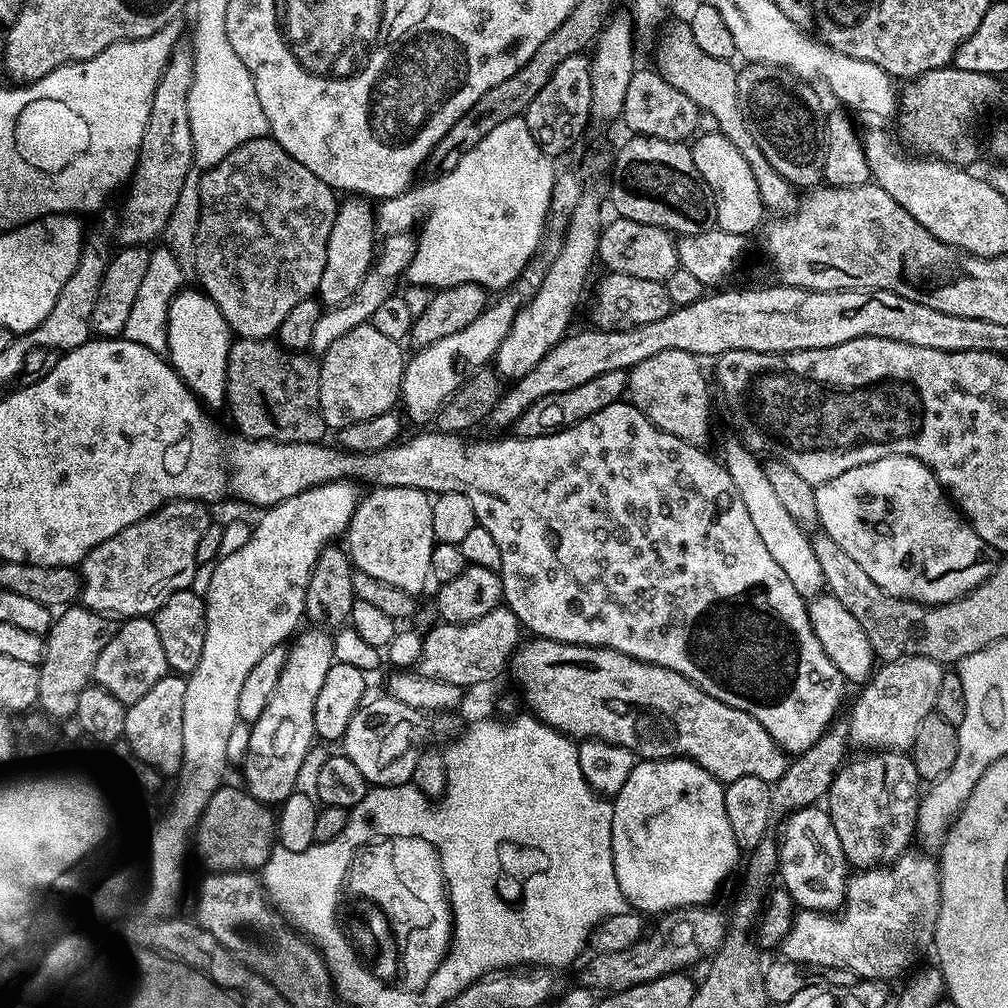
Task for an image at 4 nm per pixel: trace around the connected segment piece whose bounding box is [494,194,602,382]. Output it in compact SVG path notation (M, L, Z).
M591 194L585 195L568 219L561 246L551 257L542 286L538 286L538 290L521 308L502 346L498 346L494 357L494 371L497 376L508 382L521 380L523 376L530 374L530 370L534 370L534 366L538 366L538 362L542 362L542 358L546 358L546 354L550 354L550 350L559 340L569 335L573 327L572 315L580 304L588 271L591 270L592 263L595 265L598 260L596 247L600 241L601 227L600 208Z

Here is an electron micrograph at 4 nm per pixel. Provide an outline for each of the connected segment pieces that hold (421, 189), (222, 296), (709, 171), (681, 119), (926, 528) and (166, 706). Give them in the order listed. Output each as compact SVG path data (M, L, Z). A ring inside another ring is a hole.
M523 115L512 117L506 122L499 123L486 138L482 139L473 149L461 155L461 160L458 162L452 172L445 172L439 175L429 184L417 183L415 186L403 192L401 196L395 196L389 200L379 201L376 213L376 230L381 237L393 236L396 232L409 231L415 220L420 220L423 216L428 216L424 220L424 225L421 226L420 232L416 236L416 250L414 258L410 262L406 273L407 283L417 284L420 288L432 288L431 290L439 290L441 288L449 288L450 286L458 286L459 284L480 284L485 290L493 290L492 288L500 288L499 290L508 290L516 283L516 279L522 274L522 270L528 263L537 255L536 252L542 248L542 241L546 236L548 226L548 211L550 210L550 202L554 194L554 186L556 185L556 177L558 168L555 168L553 157L548 156L538 146L538 142L534 142L534 134L530 134L530 126L526 126Z
M259 136L256 140L246 142L238 146L222 162L218 162L210 169L207 169L200 177L200 221L198 222L198 234L194 246L194 276L200 279L199 287L216 303L218 310L226 318L229 328L237 337L246 340L266 340L275 337L276 331L282 326L282 318L290 314L293 306L298 302L309 299L319 289L322 278L322 266L326 266L326 242L330 242L330 230L334 226L334 218L338 207L338 196L333 188L326 186L322 178L314 178L302 162L290 158L278 142L268 136Z
M721 132L697 135L691 143L694 166L707 187L712 192L715 202L715 225L730 234L751 235L765 223L766 209L762 202L762 194L758 194L758 182L754 179L754 172L742 154L735 149Z
M641 67L630 78L630 86L626 86L622 124L629 128L629 133L684 142L697 135L700 116L700 108L651 67Z
M878 458L878 462L854 466L854 470L846 470L846 474L830 478L830 482L817 484L815 489L819 527L891 596L917 600L919 604L945 604L973 592L996 568L997 553L978 538L972 525L965 521L948 493L940 487L936 475L918 458Z
M169 674L156 683L138 702L127 705L124 740L136 751L136 760L149 764L165 777L175 777L184 767L182 710L186 710L187 679Z

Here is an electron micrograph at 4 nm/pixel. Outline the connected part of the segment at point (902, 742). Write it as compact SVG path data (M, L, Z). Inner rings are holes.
M902 658L881 663L852 704L852 716L847 719L849 743L860 750L909 749L922 718L936 710L945 671L945 665L934 662L934 658Z

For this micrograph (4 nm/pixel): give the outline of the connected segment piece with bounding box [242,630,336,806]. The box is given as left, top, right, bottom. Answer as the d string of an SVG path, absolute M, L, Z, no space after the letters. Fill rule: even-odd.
M328 630L308 631L312 632L301 631L295 637L296 645L288 648L288 658L282 670L282 678L278 680L278 690L274 690L266 710L262 710L262 718L251 725L248 755L242 762L243 783L247 792L269 806L283 804L287 796L297 791L296 779L308 760L312 740L317 739L314 730L314 702L318 702L322 682L336 659L333 633Z

